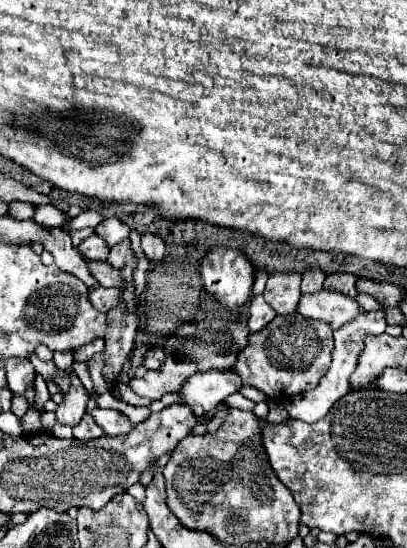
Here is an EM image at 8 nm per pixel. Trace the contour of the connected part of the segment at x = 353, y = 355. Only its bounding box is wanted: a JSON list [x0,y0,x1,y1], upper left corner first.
[284,311,385,423]

